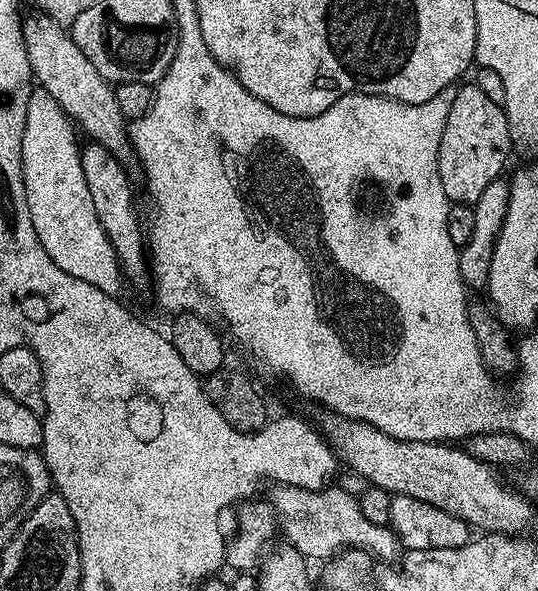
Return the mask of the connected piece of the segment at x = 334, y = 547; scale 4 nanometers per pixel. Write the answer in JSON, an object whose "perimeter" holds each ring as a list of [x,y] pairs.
{"perimeter":[[[279,484],[271,487],[268,499],[274,508],[277,527],[287,536],[289,547],[296,549],[307,561],[325,562],[348,548],[360,548],[382,562],[393,561],[399,555],[400,545],[393,528],[373,524],[364,518],[358,497],[337,486],[321,490],[304,490],[300,486]]]}

